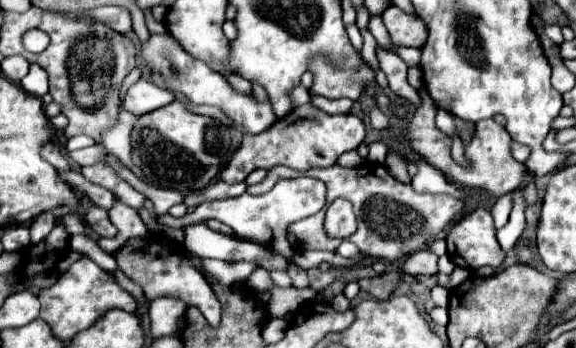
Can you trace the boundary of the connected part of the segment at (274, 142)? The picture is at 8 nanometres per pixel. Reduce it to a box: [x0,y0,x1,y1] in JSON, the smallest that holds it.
[221,104,365,184]

